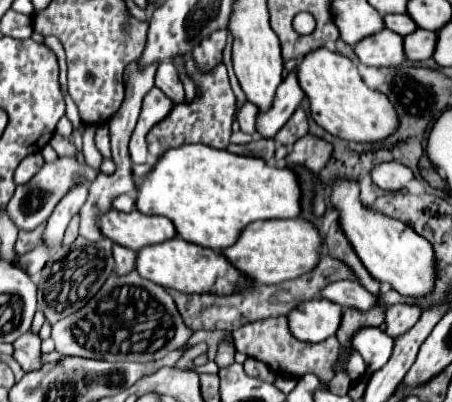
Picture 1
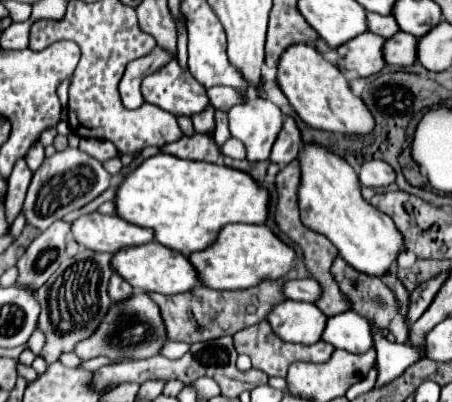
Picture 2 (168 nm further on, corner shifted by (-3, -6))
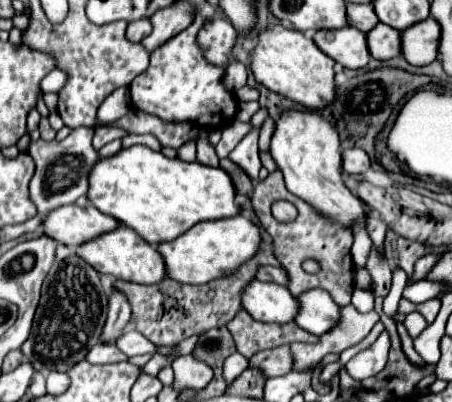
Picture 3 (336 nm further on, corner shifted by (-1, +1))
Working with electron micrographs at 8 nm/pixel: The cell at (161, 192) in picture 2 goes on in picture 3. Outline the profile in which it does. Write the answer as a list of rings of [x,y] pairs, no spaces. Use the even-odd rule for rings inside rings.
[[[134,145],[134,147],[122,149],[114,157],[100,159],[92,169],[88,199],[102,213],[116,217],[126,227],[132,227],[150,245],[174,241],[176,237],[184,235],[192,225],[200,221],[226,219],[240,213],[240,207],[236,203],[236,187],[232,183],[232,177],[222,167],[208,167],[198,161],[186,163],[178,157],[168,159],[160,151],[152,151],[146,145]]]

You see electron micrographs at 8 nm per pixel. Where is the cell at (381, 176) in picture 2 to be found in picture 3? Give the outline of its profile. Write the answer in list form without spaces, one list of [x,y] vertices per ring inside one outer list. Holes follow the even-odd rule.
[[[348,149],[342,155],[342,167],[350,175],[362,175],[370,169],[370,157],[364,149]]]

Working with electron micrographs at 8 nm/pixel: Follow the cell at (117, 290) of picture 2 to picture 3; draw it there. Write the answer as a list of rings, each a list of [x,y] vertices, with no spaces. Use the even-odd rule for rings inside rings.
[[[112,287],[110,305],[108,305],[108,319],[104,325],[104,341],[116,341],[122,335],[126,323],[130,321],[130,315],[132,315],[132,309],[130,309],[126,295]]]

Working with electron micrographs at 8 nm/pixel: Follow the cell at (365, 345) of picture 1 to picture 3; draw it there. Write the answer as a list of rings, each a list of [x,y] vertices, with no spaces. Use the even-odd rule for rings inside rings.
[[[312,289],[300,295],[298,301],[302,313],[296,323],[308,333],[320,337],[340,323],[340,305],[336,305],[324,289]]]

